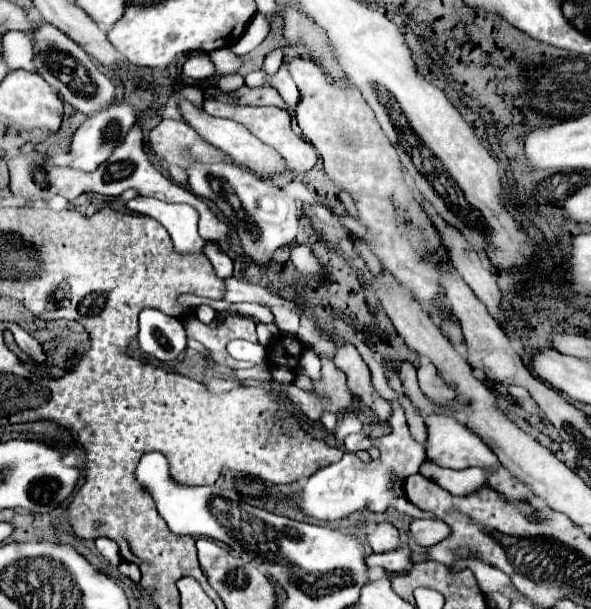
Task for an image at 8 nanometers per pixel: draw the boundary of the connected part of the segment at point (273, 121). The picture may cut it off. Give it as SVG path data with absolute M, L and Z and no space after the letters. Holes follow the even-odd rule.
M205 100L203 102L203 108L207 114L211 116L221 116L221 118L231 118L235 122L241 122L245 124L259 140L263 140L265 144L273 146L279 156L285 160L287 164L287 174L279 174L279 176L273 176L273 178L263 178L263 176L257 176L259 180L265 180L269 184L275 184L279 188L287 186L289 182L293 182L299 174L305 174L309 172L309 168L315 166L317 162L317 152L305 152L305 142L301 144L299 138L295 136L293 132L293 126L291 126L291 118L289 114L281 112L281 108L271 108L271 106L235 106L235 104L227 104L227 102L217 102L217 100ZM211 110L211 112L209 112Z

